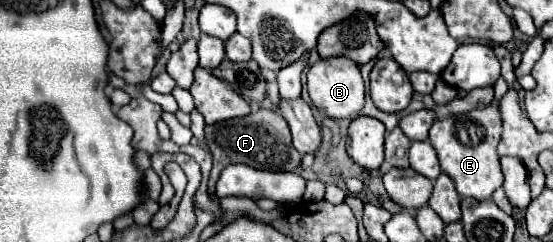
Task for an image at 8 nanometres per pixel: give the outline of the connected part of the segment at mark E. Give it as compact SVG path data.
M497 100L483 110L439 118L429 130L429 142L437 150L441 170L455 182L461 196L473 196L477 200L489 200L491 194L503 186L503 172L497 154L499 138L501 116L497 110Z

